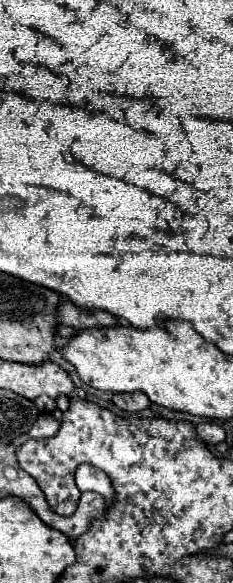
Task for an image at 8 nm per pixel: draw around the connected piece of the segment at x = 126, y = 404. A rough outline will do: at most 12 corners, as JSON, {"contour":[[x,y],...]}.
{"contour":[[115,394],[113,404],[121,410],[145,410],[151,401],[145,394]]}

